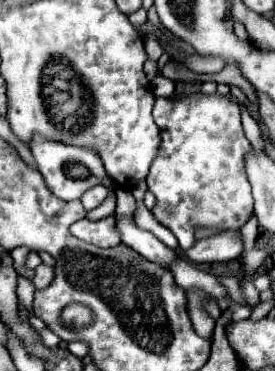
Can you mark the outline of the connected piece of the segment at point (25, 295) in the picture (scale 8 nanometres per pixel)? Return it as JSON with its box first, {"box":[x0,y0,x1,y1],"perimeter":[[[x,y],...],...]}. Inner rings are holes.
{"box":[18,278,34,308],"perimeter":[[[20,278],[18,280],[18,296],[22,298],[26,308],[32,308],[32,296],[34,296],[34,286],[28,278]]]}

